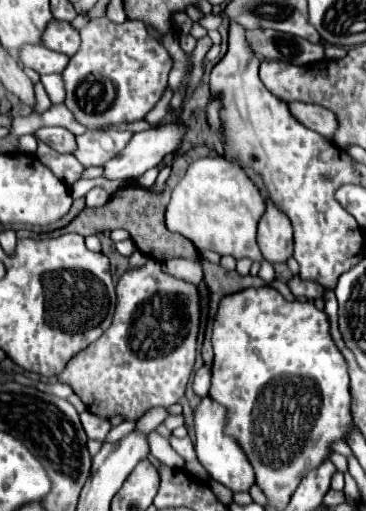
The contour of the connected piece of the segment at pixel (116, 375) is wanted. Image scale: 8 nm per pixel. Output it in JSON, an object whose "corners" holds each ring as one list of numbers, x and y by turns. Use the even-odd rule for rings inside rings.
{"corners":[[149,259,143,267,129,267,117,281,117,309,113,325,89,347,71,357,65,371,57,375,61,383,73,387,79,399,87,405,93,415,113,417,123,415,129,419,139,419,145,411,153,407,167,407,179,403,185,395,195,359,197,359,197,335,201,321,201,295,195,283,177,279,161,269,161,263]]}

